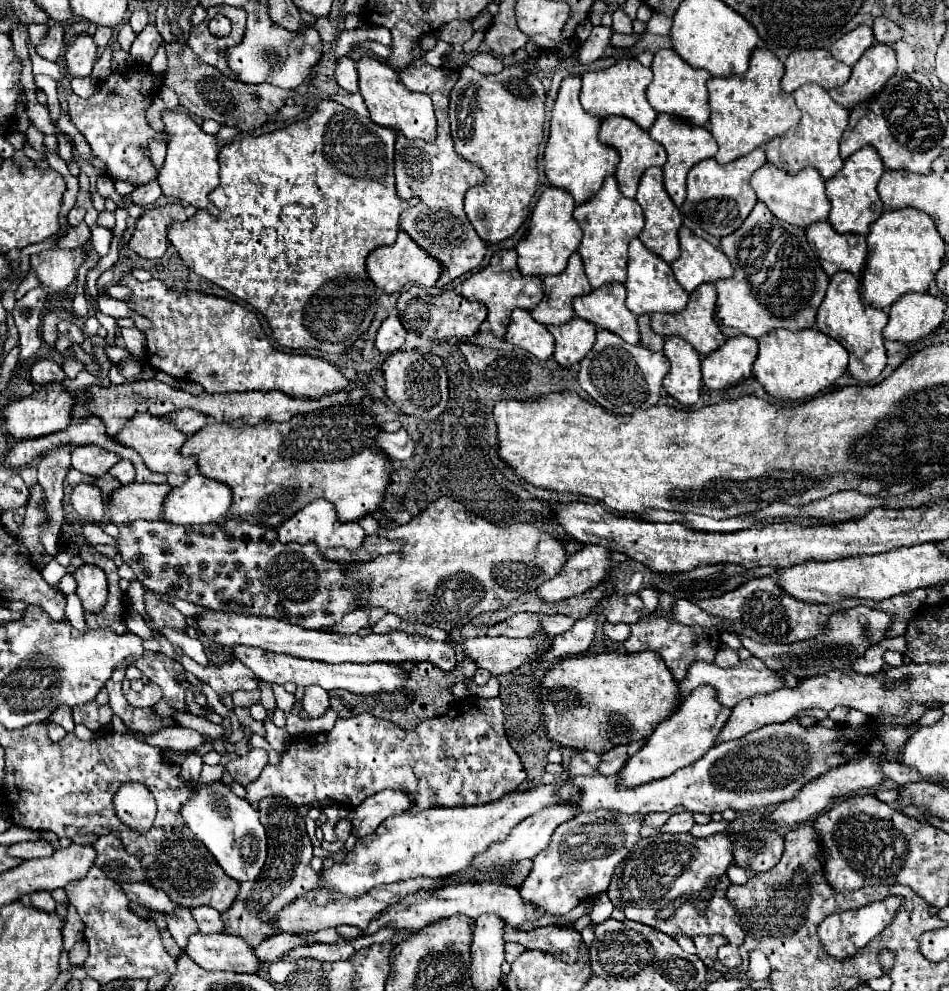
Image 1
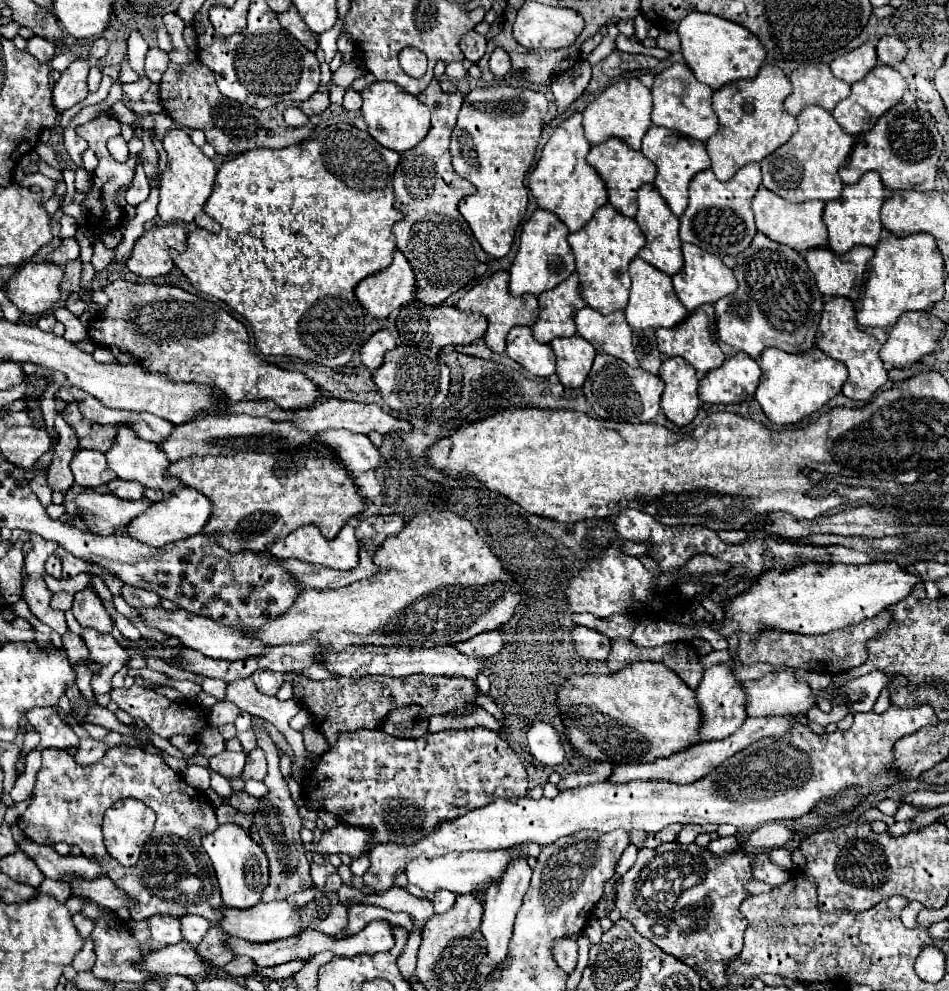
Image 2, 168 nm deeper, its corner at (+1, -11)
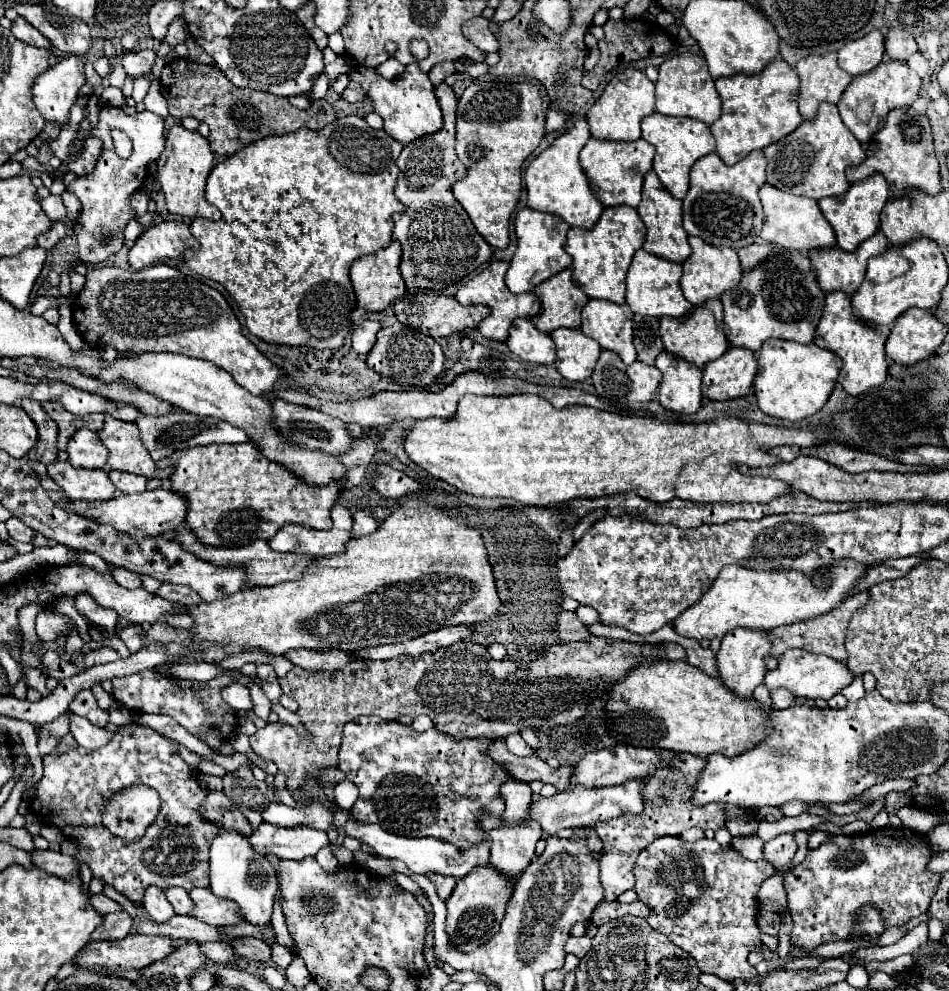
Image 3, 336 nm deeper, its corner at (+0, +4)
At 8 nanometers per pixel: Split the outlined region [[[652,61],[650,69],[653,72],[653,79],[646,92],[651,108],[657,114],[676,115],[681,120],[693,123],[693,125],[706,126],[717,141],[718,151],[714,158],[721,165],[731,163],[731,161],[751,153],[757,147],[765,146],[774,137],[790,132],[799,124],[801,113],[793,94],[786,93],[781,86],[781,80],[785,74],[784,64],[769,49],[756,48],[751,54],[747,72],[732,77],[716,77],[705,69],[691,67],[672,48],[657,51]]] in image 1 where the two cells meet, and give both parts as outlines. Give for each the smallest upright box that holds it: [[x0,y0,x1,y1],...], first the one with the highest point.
[[647,49,712,126],[707,48,801,165]]

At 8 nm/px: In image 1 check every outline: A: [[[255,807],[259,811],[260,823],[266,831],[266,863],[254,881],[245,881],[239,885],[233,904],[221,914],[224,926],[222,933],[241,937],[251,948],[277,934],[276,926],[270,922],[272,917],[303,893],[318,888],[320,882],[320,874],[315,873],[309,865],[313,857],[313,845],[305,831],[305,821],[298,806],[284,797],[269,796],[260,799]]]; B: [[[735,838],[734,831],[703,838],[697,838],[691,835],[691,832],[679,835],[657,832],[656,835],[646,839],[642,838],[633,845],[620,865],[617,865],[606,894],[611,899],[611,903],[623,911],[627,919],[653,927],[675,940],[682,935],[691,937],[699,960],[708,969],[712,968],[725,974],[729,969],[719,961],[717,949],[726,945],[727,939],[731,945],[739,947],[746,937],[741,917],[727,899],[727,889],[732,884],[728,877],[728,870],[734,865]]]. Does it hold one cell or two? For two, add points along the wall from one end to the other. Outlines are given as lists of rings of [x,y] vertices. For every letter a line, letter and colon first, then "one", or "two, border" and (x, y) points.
A: one
B: two, border (691, 937), (721, 934), (726, 939)

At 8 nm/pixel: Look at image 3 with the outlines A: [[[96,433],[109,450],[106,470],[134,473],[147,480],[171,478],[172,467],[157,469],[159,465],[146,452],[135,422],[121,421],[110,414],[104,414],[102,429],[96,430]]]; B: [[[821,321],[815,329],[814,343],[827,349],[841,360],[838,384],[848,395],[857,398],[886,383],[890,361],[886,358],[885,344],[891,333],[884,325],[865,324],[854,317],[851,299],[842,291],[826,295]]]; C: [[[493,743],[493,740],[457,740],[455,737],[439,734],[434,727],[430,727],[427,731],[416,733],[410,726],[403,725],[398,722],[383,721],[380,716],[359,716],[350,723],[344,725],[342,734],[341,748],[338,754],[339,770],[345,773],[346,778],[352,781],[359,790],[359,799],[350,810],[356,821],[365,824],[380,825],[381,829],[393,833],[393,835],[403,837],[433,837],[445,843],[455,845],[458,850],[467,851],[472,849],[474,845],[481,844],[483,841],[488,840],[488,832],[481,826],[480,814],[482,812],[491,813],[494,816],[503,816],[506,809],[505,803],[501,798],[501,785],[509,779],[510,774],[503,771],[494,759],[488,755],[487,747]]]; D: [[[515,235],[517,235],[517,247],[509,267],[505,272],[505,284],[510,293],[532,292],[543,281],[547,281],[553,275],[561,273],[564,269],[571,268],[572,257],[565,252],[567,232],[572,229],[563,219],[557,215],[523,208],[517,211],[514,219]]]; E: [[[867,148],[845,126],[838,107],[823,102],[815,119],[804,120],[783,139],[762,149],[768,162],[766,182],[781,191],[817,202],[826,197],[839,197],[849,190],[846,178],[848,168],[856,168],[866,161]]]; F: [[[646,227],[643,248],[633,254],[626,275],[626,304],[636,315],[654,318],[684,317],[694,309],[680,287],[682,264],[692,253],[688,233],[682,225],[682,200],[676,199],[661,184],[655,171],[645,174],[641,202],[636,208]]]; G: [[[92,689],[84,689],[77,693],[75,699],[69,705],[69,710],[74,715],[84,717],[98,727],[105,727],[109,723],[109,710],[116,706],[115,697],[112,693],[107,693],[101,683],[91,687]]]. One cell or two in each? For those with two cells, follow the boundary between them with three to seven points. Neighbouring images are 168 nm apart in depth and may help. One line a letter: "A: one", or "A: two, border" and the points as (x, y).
A: one
B: one
C: one
D: one
E: one
F: two, border (642, 248), (661, 258), (682, 263)
G: two, border (90, 689), (96, 703), (106, 710)

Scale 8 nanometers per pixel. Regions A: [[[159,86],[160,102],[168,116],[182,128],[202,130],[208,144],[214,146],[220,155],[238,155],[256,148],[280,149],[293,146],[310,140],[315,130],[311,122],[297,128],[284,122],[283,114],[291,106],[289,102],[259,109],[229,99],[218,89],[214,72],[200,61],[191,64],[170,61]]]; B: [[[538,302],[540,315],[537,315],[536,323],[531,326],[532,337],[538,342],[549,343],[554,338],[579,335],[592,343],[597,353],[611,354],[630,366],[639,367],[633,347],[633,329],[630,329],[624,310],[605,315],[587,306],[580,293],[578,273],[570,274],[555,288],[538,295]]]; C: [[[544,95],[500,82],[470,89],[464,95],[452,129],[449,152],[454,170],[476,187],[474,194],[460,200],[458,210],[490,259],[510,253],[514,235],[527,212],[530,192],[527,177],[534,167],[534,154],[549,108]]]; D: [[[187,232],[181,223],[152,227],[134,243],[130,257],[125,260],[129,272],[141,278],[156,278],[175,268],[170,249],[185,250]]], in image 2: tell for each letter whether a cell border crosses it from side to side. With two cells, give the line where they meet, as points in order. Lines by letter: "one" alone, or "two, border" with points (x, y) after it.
A: one
B: two, border (586, 306), (581, 307), (573, 318), (577, 334)
C: one
D: one

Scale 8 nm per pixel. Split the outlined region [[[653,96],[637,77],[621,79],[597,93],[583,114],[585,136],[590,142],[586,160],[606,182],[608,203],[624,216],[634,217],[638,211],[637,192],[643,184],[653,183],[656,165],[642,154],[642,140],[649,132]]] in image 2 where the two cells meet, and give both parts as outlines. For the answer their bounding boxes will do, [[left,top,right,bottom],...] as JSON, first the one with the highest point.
[[582,78,653,151],[586,137,657,217]]

